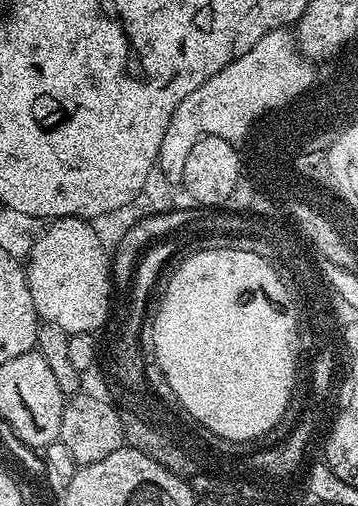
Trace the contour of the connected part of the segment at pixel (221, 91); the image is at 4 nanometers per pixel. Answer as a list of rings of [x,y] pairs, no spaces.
[[[278,29],[268,31],[243,57],[231,61],[215,77],[203,81],[195,93],[187,93],[183,101],[175,109],[175,113],[169,118],[167,133],[163,133],[163,145],[159,145],[159,157],[156,166],[162,171],[174,185],[180,184],[183,177],[183,169],[175,169],[175,163],[183,159],[185,151],[179,151],[177,147],[191,147],[189,139],[193,131],[193,123],[203,129],[205,135],[211,137],[223,137],[227,142],[237,136],[242,136],[246,124],[254,119],[258,111],[263,107],[269,107],[269,103],[281,103],[281,99],[289,99],[289,95],[297,95],[305,83],[309,83],[309,71],[301,67],[300,59],[294,55],[290,42],[294,36],[288,30]]]

